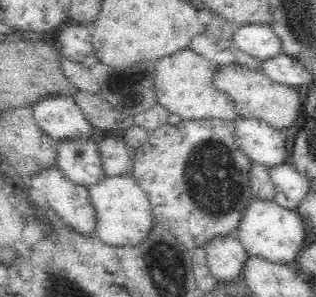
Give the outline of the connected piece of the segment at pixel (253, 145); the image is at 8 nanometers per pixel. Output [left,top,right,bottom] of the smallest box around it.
[233,116,289,169]

